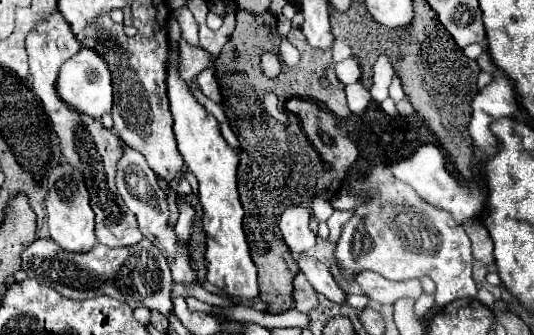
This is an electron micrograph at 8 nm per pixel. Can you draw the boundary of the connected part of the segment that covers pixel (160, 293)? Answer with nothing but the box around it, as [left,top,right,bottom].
[21,240,173,316]

